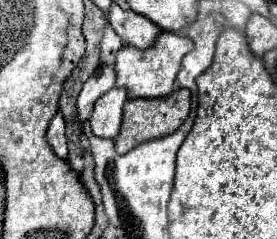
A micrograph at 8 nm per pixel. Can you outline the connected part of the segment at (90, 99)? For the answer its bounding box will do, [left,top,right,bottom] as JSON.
[78,65,116,121]

